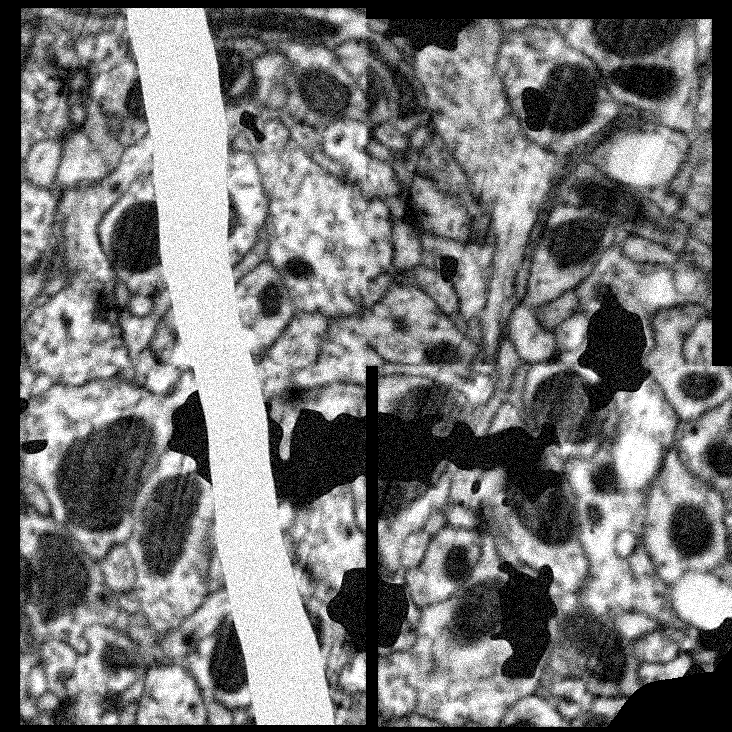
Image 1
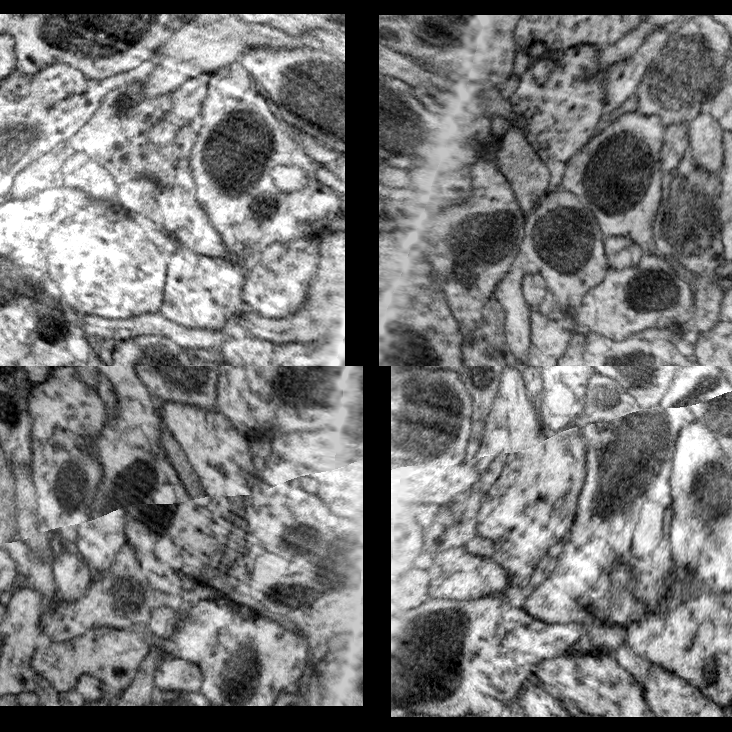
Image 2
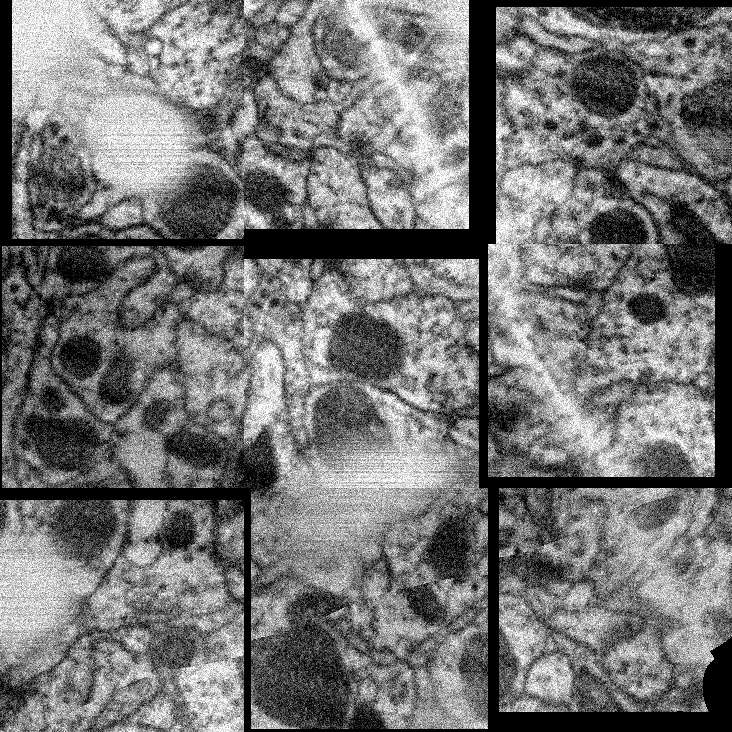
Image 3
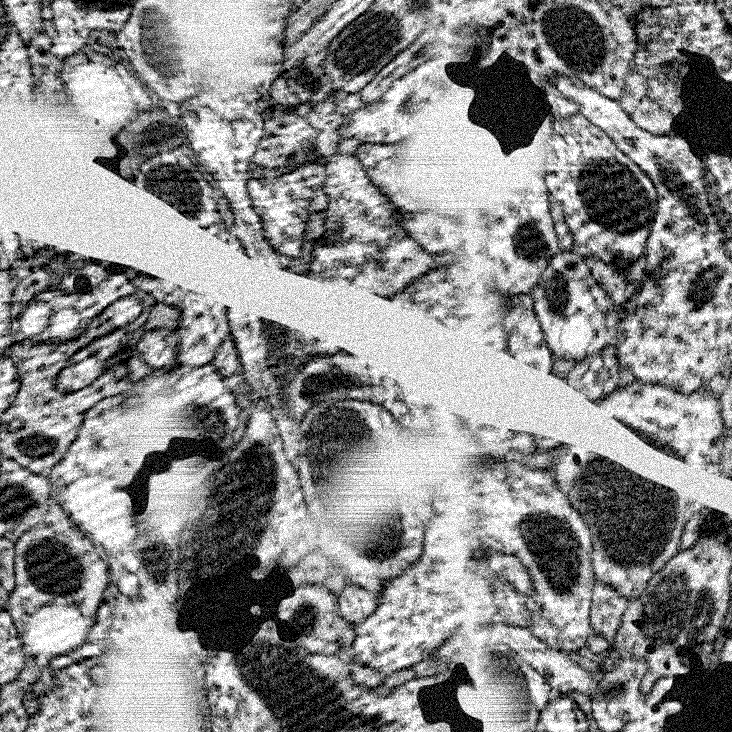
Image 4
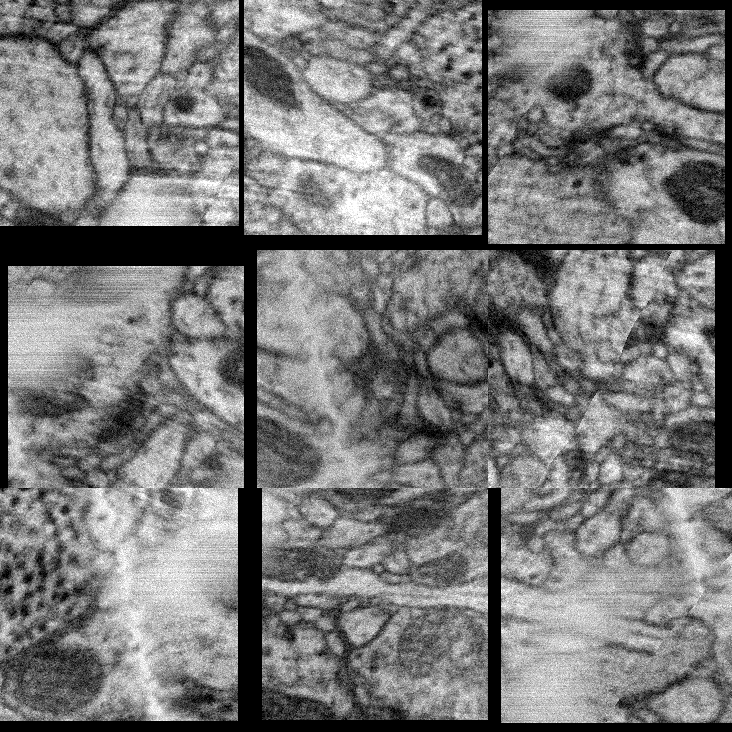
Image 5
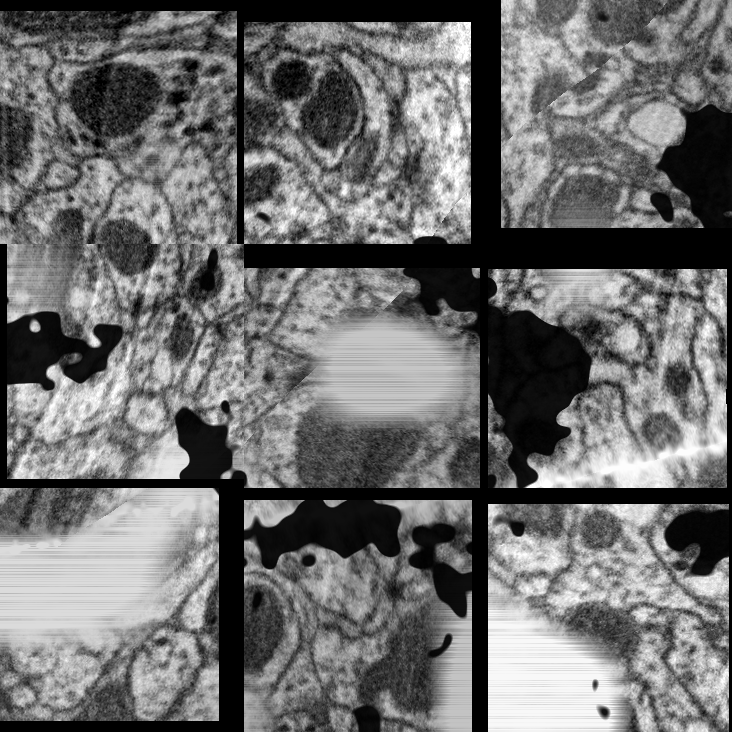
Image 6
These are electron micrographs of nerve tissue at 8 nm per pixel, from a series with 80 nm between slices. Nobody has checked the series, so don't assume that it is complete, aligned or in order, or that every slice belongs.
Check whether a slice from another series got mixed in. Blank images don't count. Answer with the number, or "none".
5

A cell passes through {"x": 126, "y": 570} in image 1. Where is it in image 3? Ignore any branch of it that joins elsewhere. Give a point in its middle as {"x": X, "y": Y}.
{"x": 613, "y": 564}

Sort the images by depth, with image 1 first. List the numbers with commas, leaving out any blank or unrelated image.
1, 4, 6, 3, 2

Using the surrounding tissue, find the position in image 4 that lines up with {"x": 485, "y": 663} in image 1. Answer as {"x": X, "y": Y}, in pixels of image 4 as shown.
{"x": 264, "y": 718}

